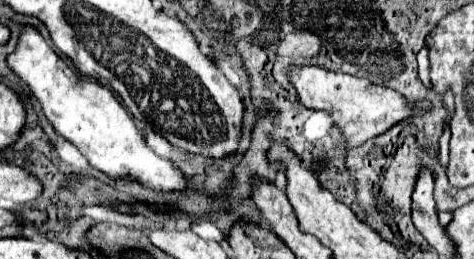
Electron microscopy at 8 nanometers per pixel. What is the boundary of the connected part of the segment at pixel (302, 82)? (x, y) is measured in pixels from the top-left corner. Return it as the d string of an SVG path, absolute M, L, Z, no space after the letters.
M291 67L289 79L293 87L297 89L299 101L307 109L329 111L335 125L341 127L349 149L353 145L359 145L373 137L383 135L387 129L405 121L407 117L413 117L415 113L427 113L433 109L429 101L417 101L417 105L409 107L405 97L393 89L385 89L385 87L369 83L367 79L345 75L341 71L329 71L323 67Z

